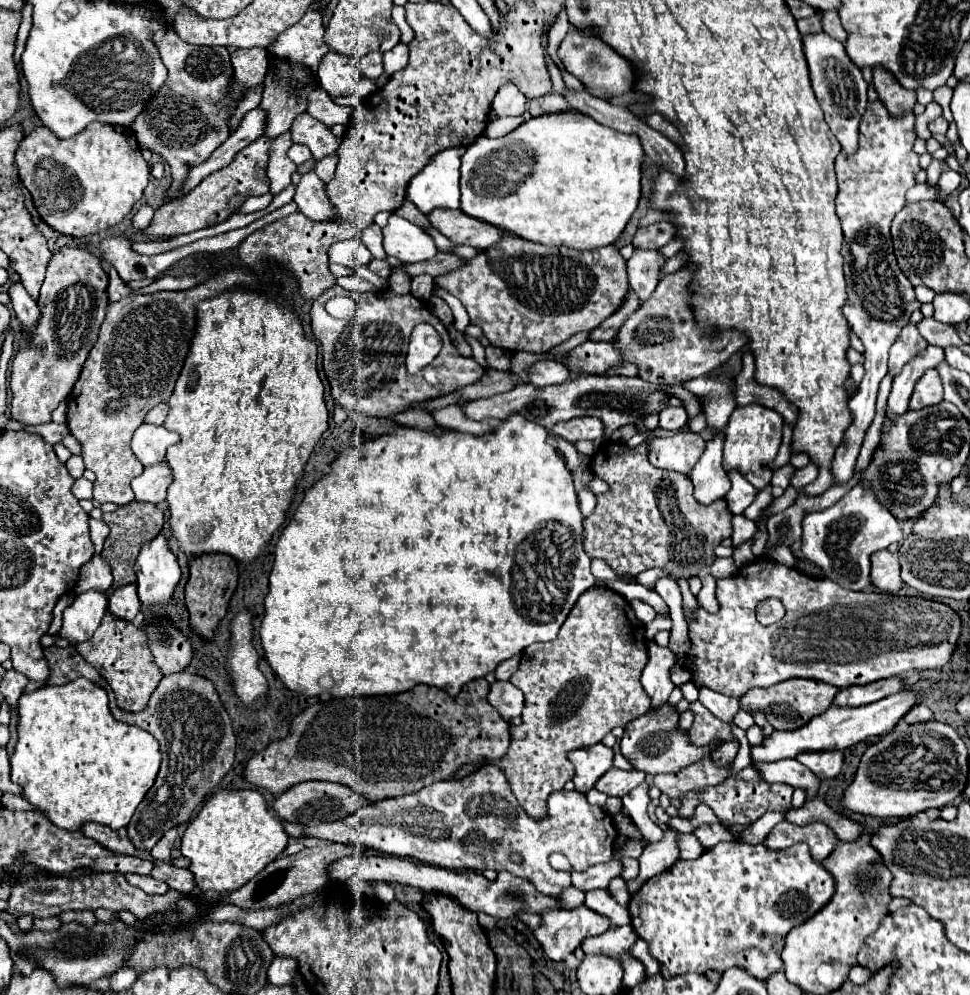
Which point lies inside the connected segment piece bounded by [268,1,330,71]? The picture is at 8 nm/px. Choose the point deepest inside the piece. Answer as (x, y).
(304, 43)

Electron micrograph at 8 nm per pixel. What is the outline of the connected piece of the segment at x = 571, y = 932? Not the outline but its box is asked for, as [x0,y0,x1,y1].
[534,905,610,961]

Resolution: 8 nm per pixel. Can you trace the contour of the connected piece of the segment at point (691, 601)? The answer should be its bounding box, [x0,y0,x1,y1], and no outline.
[678,581,698,615]

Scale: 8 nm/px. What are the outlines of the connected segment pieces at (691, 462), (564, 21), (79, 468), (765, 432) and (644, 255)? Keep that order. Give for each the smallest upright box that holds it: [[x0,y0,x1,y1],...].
[[648,429,706,473],[548,7,572,69],[66,457,84,479],[724,403,784,489],[628,249,666,301]]

